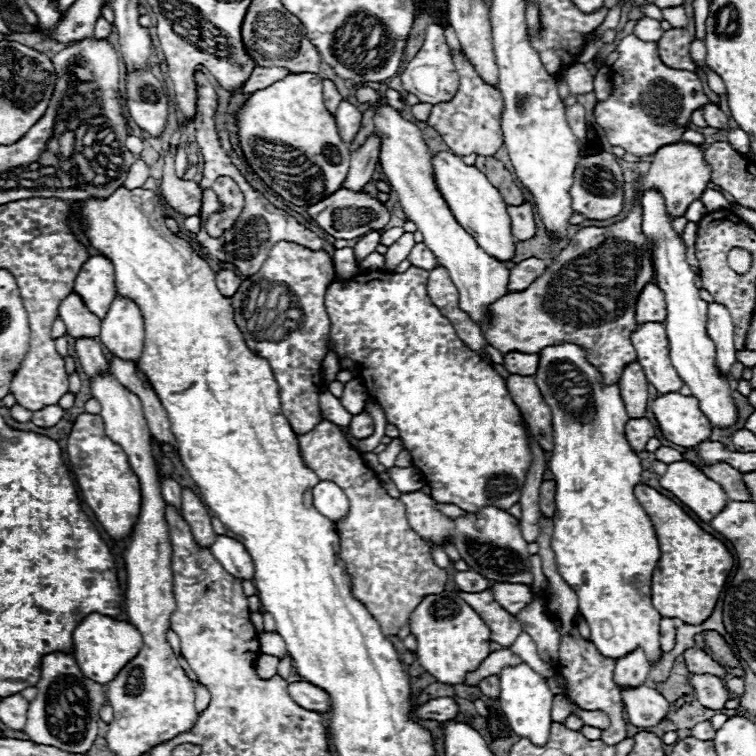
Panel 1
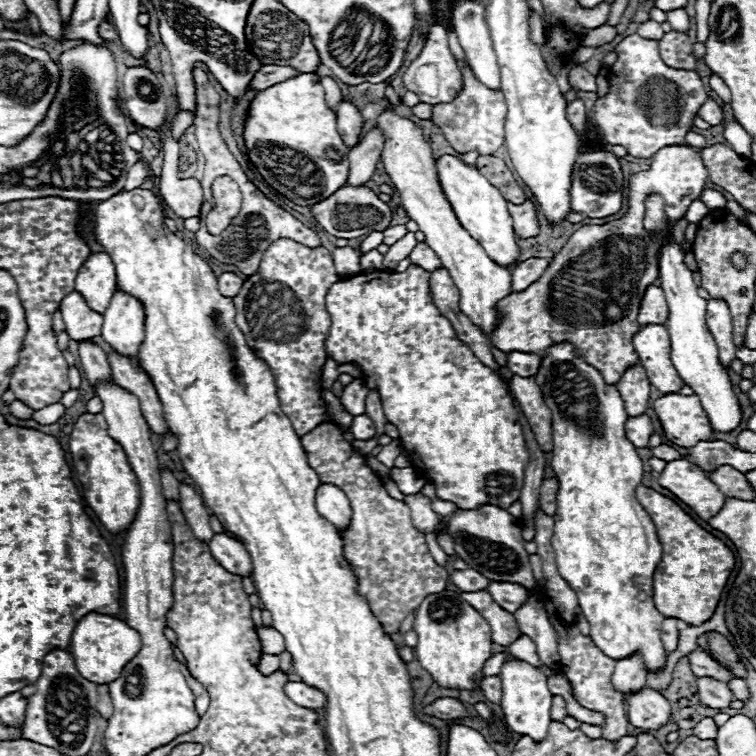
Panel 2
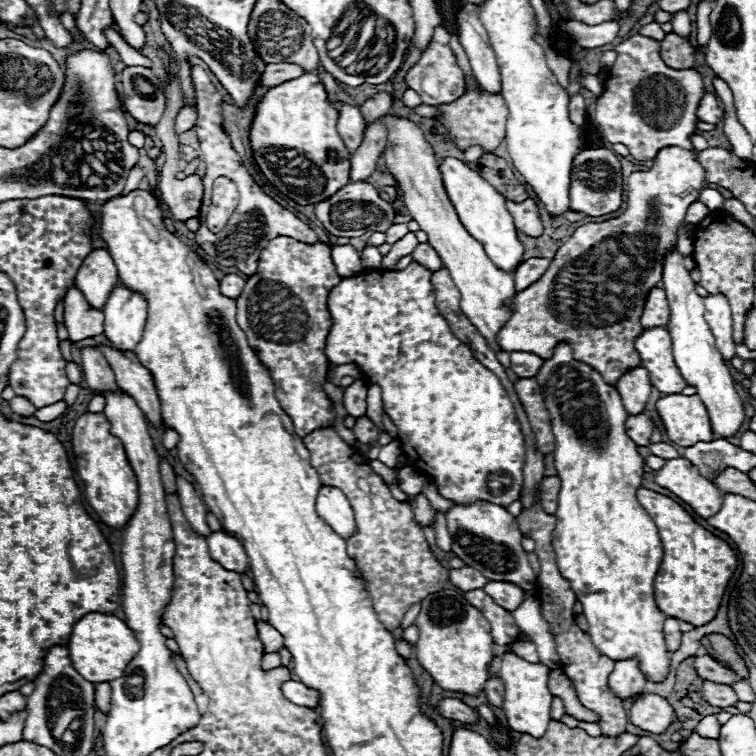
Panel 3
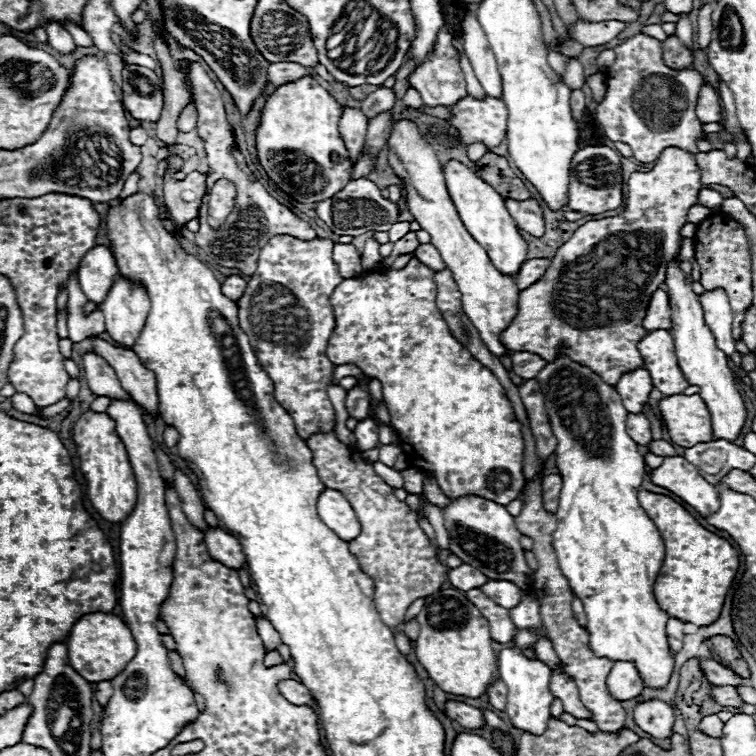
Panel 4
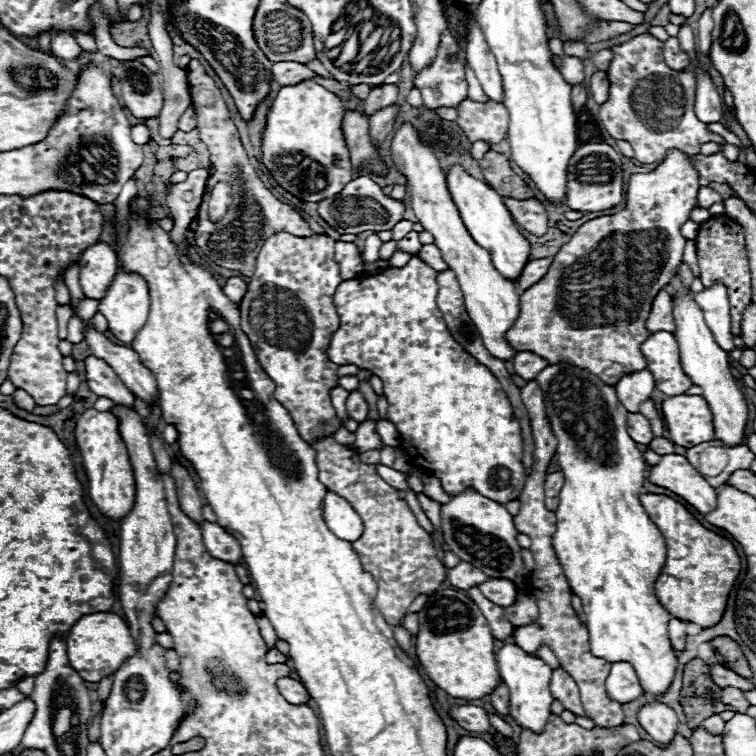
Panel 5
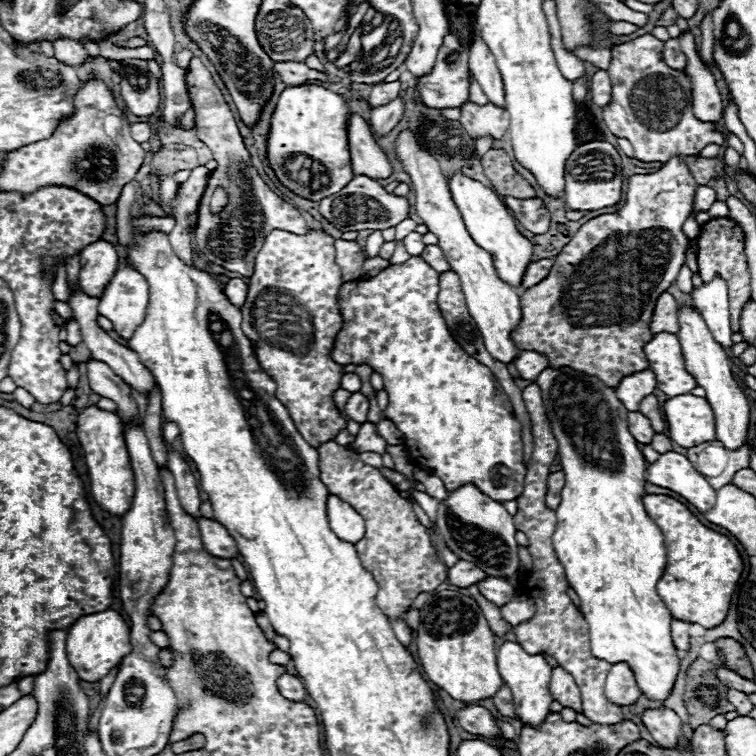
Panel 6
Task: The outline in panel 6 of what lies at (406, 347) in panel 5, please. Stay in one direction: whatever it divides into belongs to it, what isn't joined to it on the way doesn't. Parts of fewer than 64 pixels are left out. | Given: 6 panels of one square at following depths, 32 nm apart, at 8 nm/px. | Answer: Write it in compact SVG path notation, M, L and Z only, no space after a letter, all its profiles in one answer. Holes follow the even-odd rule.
M412 256L408 262L404 262L402 266L394 266L390 264L388 268L384 268L378 276L370 278L370 280L356 280L352 284L352 292L348 292L348 282L340 286L340 292L338 292L338 304L340 304L340 314L342 314L342 330L336 334L336 340L334 340L334 348L330 352L332 360L336 360L338 364L368 364L374 372L378 372L384 380L384 390L388 392L388 408L384 412L384 418L394 422L396 428L402 432L402 438L404 438L404 448L410 450L410 456L412 456L412 462L420 468L426 468L430 470L434 476L438 476L444 484L444 488L448 492L452 492L452 488L460 488L460 484L476 484L476 488L480 488L480 492L484 492L486 496L492 496L492 500L500 500L500 502L506 502L506 500L516 500L520 494L522 494L522 488L524 488L524 476L526 476L526 466L524 466L524 458L522 458L522 428L520 428L520 422L516 420L514 416L514 410L512 410L512 404L508 400L508 396L502 392L498 380L492 376L492 372L480 364L476 358L468 356L460 344L456 344L456 340L452 338L444 318L442 318L442 312L438 308L438 272L432 270L420 256Z

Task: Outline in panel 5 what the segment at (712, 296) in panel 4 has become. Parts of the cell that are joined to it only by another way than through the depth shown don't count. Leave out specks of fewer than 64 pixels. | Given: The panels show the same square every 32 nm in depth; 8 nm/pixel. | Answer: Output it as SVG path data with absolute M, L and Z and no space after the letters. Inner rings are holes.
M714 284L712 288L704 288L696 294L696 302L704 312L704 320L714 334L716 344L726 350L728 354L734 350L734 336L730 332L732 316L730 316L730 304L728 294L722 284Z

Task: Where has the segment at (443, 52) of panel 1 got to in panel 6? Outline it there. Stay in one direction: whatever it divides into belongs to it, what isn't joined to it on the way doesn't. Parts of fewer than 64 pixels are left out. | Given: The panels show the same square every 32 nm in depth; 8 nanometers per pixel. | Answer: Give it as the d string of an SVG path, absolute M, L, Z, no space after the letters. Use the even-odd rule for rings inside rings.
M446 34L432 72L418 78L422 102L428 108L460 108L468 100L468 88L468 50Z

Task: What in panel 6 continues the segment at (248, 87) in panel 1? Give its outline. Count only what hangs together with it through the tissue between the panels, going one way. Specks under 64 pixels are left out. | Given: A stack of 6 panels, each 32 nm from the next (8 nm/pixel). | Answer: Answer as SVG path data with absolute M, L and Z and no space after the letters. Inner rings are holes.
M276 62L274 64L274 74L284 82L284 84L302 84L306 80L332 80L332 82L340 82L336 78L330 78L328 74L316 72L312 68L308 68L304 62Z

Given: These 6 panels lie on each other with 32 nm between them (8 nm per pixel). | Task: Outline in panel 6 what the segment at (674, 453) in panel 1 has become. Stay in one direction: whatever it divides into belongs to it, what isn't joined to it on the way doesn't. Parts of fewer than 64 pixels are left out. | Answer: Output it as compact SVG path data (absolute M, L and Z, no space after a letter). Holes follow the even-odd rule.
M656 434L650 442L650 446L660 454L660 452L670 452L672 450L672 440L666 438L664 434Z

